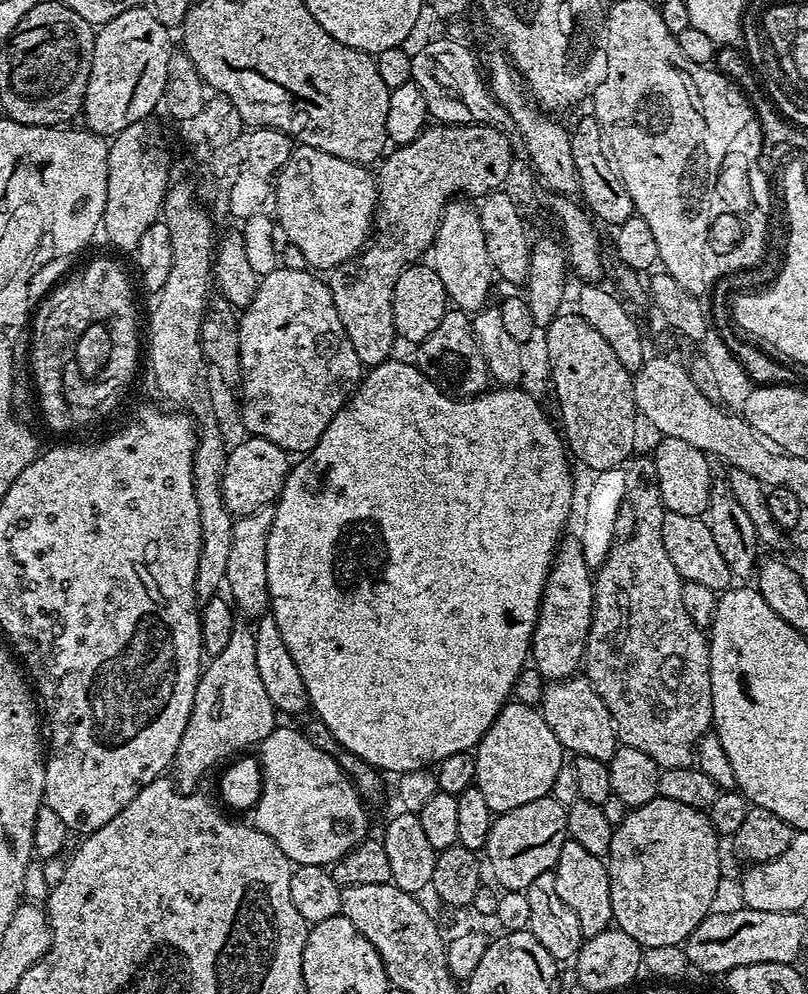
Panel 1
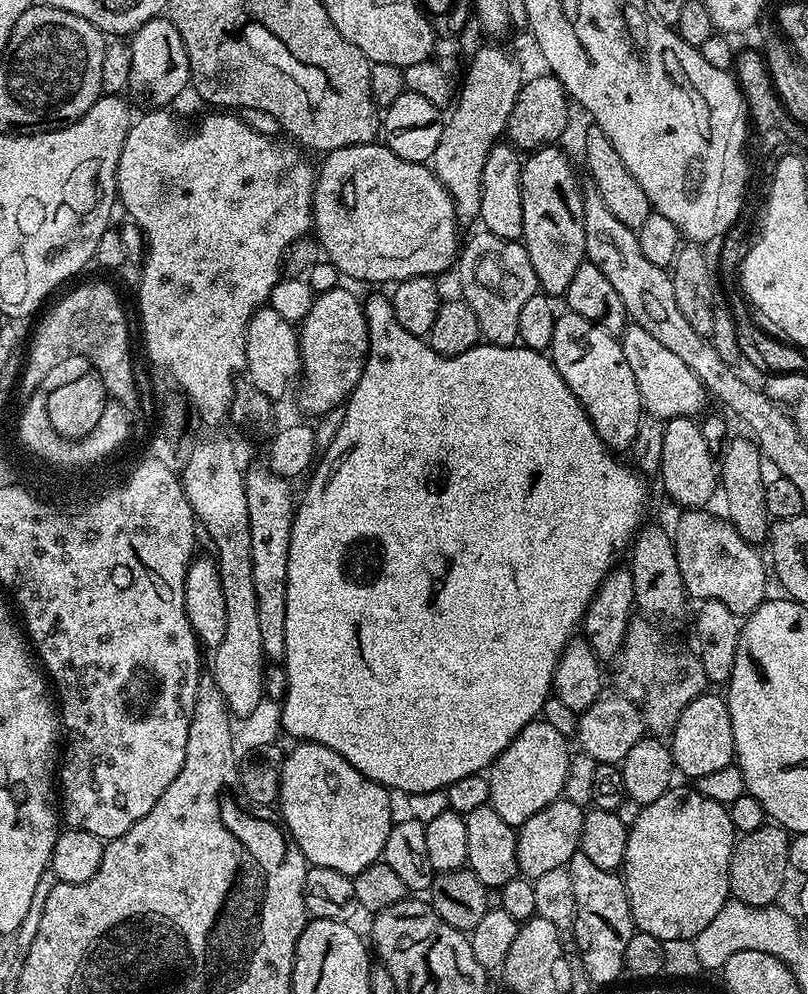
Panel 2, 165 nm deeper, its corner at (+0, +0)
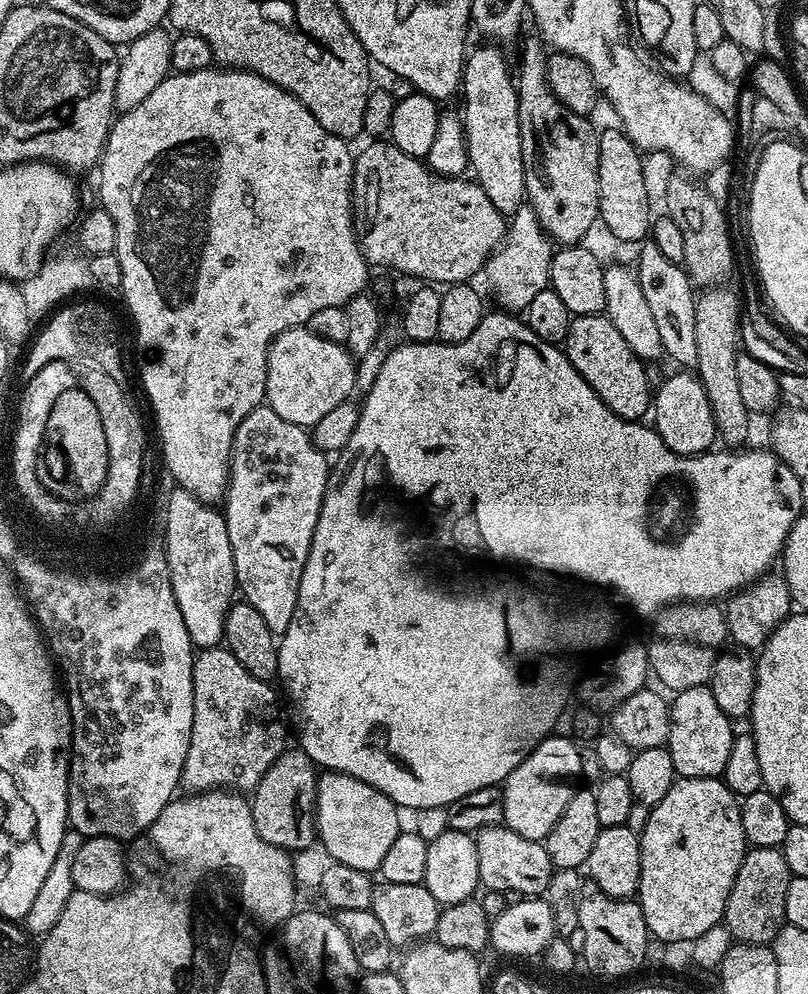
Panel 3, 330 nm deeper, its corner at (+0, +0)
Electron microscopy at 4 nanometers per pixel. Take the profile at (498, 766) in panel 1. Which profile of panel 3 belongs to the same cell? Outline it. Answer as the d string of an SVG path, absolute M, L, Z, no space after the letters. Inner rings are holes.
M550 734L541 740L539 746L506 777L502 785L504 824L510 830L522 834L522 838L543 841L554 828L554 822L562 818L562 810L566 810L581 779L581 749L577 741L571 735L556 735Z

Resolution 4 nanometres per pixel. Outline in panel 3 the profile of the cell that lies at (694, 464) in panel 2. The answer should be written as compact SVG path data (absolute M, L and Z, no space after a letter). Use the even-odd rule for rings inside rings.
M676 370L669 380L660 384L660 389L654 392L654 427L656 433L666 442L670 450L679 456L699 456L717 443L718 433L716 419L708 401L708 394L700 377L688 370Z

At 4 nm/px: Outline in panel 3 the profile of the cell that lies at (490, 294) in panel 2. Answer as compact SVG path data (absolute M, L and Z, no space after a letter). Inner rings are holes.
M529 206L519 208L510 218L500 246L488 256L482 269L482 277L501 309L513 314L523 313L532 299L549 287L553 251L553 241L540 225L535 210Z

